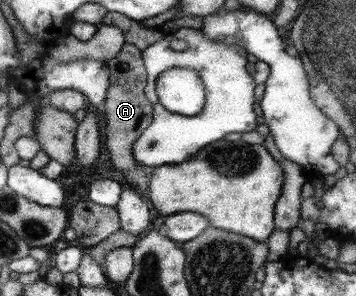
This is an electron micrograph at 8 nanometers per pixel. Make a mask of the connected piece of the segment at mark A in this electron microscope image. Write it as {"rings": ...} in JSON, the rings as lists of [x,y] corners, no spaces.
{"rings":[[[124,43],[120,52],[106,61],[109,70],[109,85],[104,100],[103,114],[105,114],[105,148],[108,148],[111,162],[116,170],[123,174],[123,183],[129,184],[139,196],[145,198],[148,186],[148,173],[145,174],[133,157],[131,157],[131,144],[149,127],[152,118],[151,103],[143,95],[145,88],[145,69],[141,60],[141,51],[132,44]]]}

